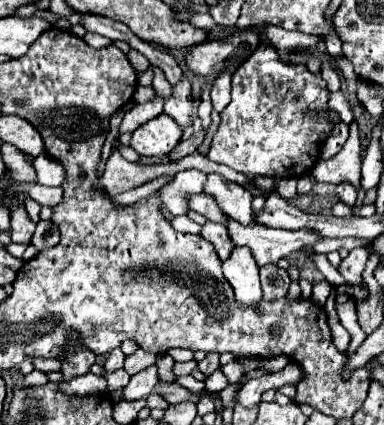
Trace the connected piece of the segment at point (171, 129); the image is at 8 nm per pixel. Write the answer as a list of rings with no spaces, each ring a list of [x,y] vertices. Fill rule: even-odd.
[[[162,114],[154,120],[148,120],[142,124],[130,140],[130,146],[140,154],[140,156],[162,156],[168,154],[182,138],[182,130],[178,124]]]

